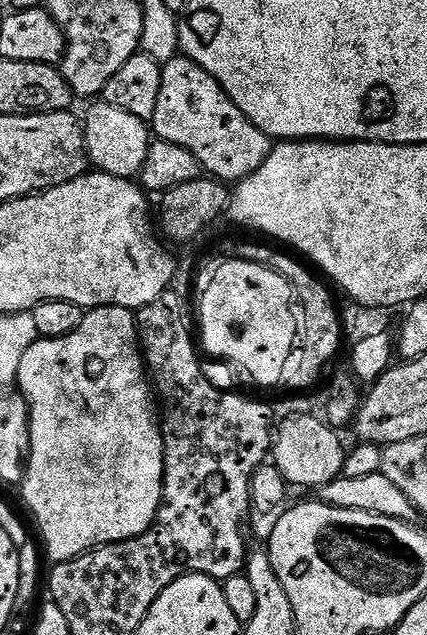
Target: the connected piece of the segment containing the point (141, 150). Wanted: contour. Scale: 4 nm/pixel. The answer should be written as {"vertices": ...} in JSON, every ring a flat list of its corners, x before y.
{"vertices":[[99,101,88,113,83,123,83,136,87,146,87,158,96,172,134,180,145,165,145,157,149,157,149,149,153,142,153,132,141,117,133,117,133,113,125,113,125,109,117,109,117,105]]}

